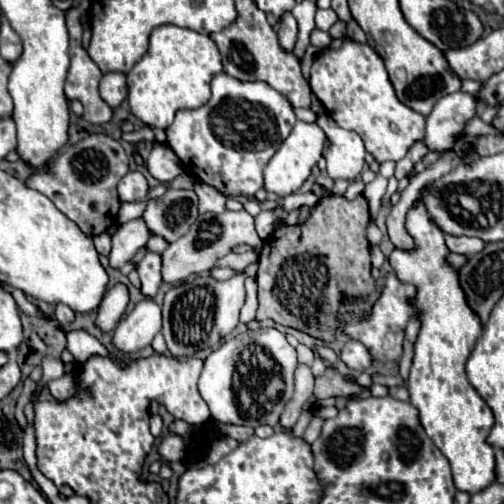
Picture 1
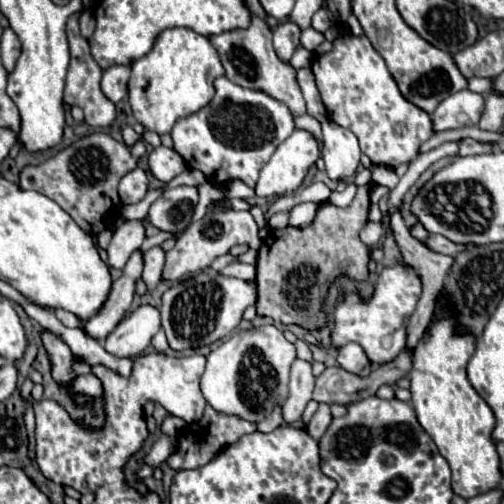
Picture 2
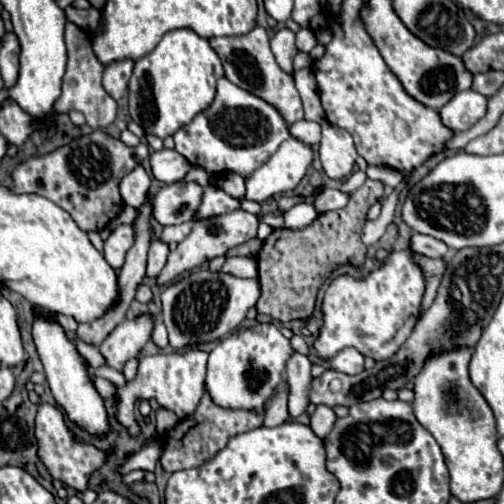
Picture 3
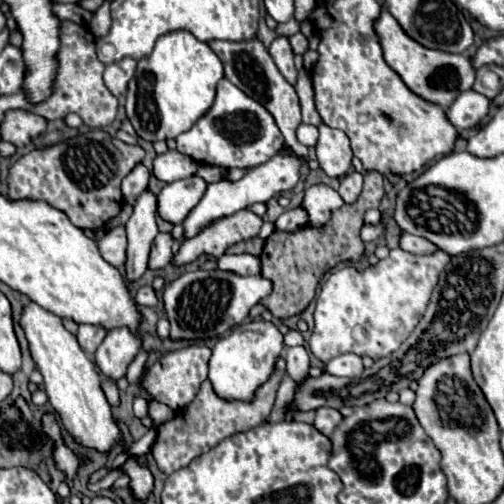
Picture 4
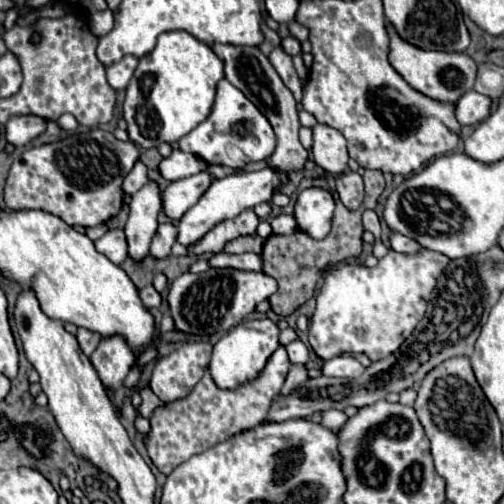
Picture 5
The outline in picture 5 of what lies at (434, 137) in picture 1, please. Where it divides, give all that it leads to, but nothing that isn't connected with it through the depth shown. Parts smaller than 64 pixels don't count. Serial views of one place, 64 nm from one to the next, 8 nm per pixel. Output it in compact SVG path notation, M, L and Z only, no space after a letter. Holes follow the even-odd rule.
M468 90L456 104L456 118L462 126L466 124L478 124L490 114L492 100L484 94L478 94L476 90Z

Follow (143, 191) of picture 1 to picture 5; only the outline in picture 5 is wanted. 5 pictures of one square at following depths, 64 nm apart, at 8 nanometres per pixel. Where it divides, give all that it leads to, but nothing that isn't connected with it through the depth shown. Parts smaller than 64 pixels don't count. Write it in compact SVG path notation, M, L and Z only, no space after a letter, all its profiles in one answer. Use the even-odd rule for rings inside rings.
M138 160L138 164L132 168L132 172L124 178L124 192L126 192L126 194L134 194L134 192L138 192L146 182L148 182L148 170L146 170L146 166Z

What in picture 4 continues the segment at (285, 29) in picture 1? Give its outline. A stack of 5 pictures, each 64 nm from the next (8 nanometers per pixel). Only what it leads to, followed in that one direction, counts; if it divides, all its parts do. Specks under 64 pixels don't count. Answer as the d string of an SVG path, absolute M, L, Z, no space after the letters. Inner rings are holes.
M282 36L276 38L268 52L270 52L274 64L278 66L280 74L294 86L296 78L298 78L298 72L294 68L294 52L292 52L292 48L288 44L288 38L282 38Z

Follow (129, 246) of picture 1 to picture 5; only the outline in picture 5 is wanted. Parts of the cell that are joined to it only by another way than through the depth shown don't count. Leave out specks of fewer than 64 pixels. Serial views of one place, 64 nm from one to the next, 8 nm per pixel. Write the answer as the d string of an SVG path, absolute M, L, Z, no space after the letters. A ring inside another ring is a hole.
M116 228L108 230L102 238L94 242L94 246L100 254L104 254L110 262L118 266L128 258L128 244L126 244L126 236L122 230L116 230Z

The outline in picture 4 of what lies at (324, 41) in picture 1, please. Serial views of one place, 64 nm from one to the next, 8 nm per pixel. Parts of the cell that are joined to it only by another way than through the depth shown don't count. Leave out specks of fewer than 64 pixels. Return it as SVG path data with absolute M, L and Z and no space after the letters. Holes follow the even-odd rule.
M300 32L294 34L294 36L290 36L288 40L290 40L290 46L292 46L294 54L304 54L308 50L308 40Z

